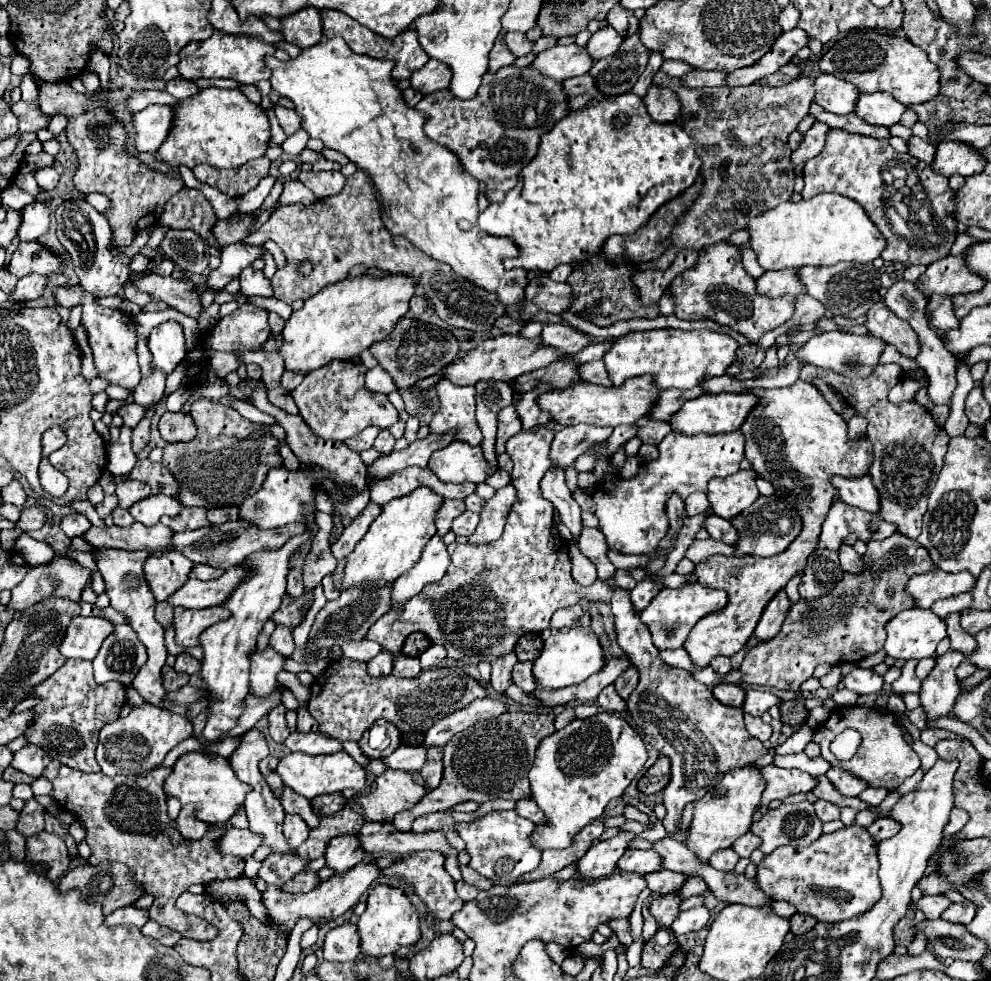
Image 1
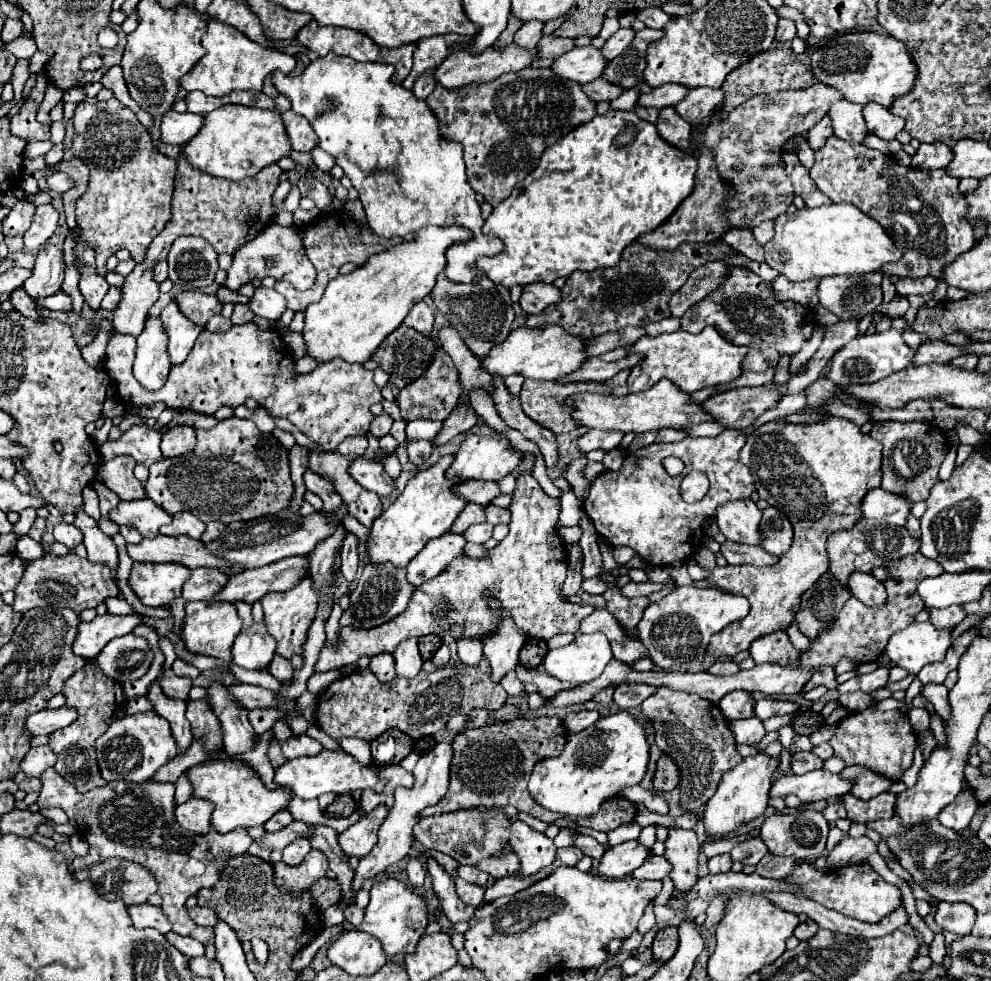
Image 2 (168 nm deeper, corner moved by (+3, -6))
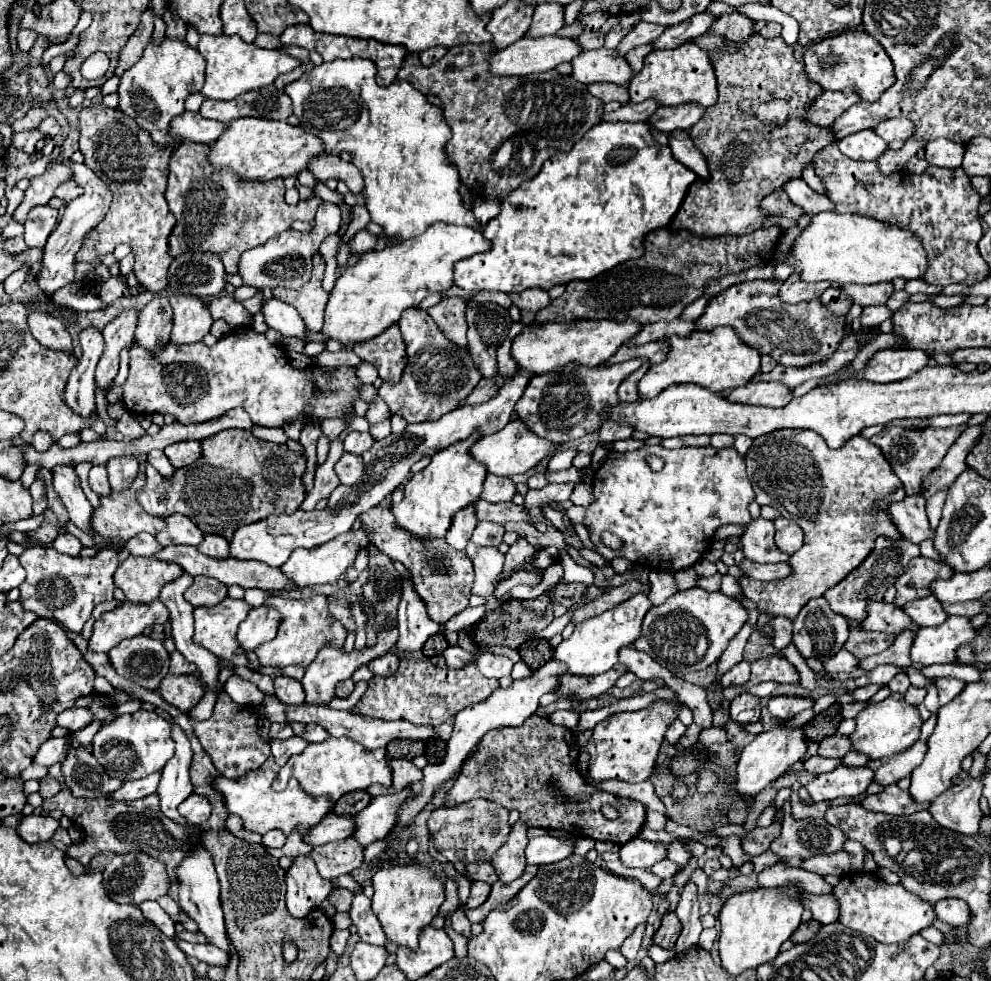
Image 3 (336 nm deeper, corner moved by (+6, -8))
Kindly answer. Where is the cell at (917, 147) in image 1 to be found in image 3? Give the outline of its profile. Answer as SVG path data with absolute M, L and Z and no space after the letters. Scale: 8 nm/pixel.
M936 139L926 145L926 161L928 165L956 169L962 165L962 155L966 147L962 143L954 143L950 139Z

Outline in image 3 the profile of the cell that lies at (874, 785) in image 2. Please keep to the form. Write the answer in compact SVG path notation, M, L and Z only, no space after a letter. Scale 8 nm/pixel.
M918 741L914 743L914 747L890 757L890 759L882 759L882 761L868 761L866 767L870 767L874 771L874 783L888 787L892 783L896 783L902 777L908 777L914 767L918 767L924 759L926 753L926 741Z

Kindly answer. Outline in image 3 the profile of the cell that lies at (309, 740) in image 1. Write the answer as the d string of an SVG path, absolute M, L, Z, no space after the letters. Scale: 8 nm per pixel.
M292 735L290 739L272 739L270 747L272 747L272 755L274 755L276 763L282 767L292 755L302 753L308 747L308 741L298 735Z

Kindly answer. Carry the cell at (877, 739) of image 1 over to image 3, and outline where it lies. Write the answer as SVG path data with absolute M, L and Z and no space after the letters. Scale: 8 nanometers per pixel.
M892 693L884 701L870 703L866 709L862 709L858 713L856 729L852 735L848 735L850 747L852 747L852 751L858 751L858 753L866 755L868 759L892 757L896 753L906 751L908 747L912 747L918 741L920 725L922 725L922 719L920 719L918 709L912 705L906 705L902 695Z

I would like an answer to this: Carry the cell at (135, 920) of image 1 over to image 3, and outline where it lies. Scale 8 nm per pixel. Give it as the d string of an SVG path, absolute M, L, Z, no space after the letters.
M144 901L138 905L138 909L142 911L144 919L154 923L164 935L168 935L168 937L174 935L174 921L166 915L166 911L156 901Z

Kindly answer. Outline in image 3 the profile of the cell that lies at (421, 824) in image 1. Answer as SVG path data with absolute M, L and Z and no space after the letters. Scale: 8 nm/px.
M472 799L466 803L460 803L456 807L438 807L432 811L428 819L428 831L434 839L436 849L440 855L450 863L484 863L492 861L492 855L506 843L510 825L508 825L508 809L486 801L486 799Z

